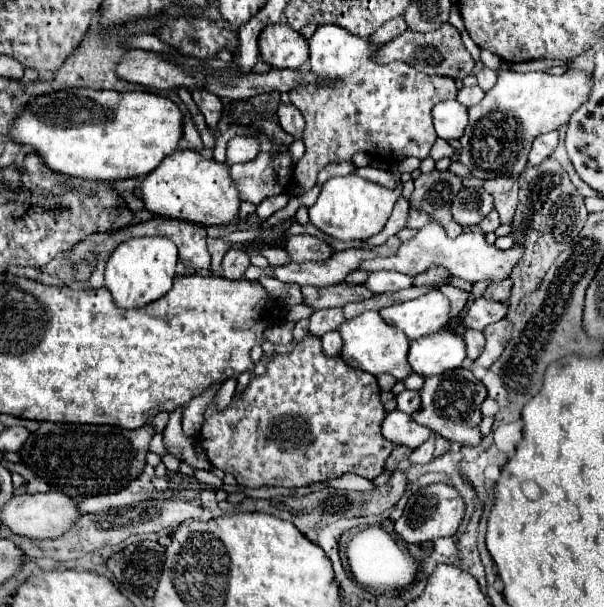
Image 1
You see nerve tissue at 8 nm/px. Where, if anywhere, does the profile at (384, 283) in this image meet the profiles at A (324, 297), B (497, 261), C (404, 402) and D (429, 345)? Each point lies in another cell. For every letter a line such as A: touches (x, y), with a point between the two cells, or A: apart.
A: touches (368, 289)
B: touches (392, 270)
C: apart
D: apart

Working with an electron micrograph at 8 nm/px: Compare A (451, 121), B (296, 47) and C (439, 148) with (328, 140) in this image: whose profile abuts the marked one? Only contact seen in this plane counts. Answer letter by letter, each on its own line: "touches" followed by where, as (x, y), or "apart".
A: touches (432, 117)
B: touches (308, 52)
C: touches (431, 146)

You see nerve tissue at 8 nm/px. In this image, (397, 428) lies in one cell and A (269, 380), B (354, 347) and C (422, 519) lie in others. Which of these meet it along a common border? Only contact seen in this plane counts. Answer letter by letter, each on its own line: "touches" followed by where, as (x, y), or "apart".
A: touches (381, 432)
B: apart
C: apart

